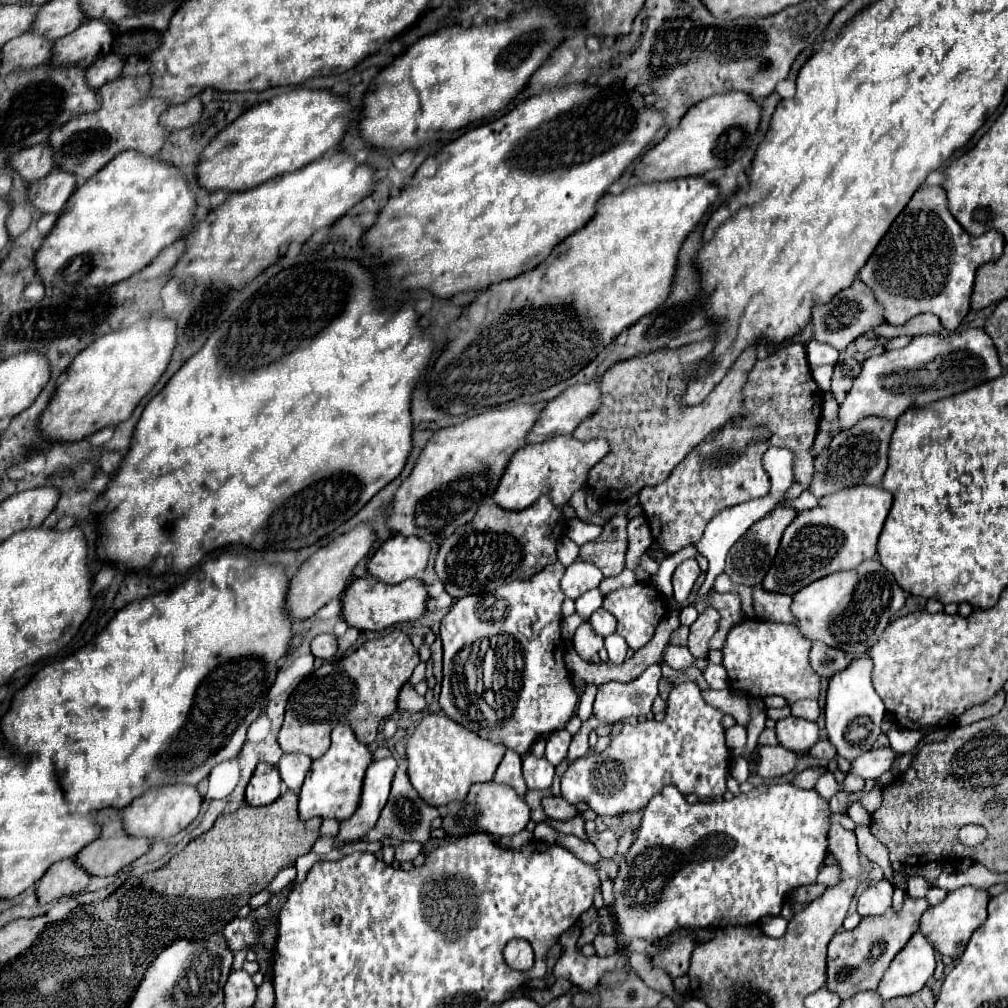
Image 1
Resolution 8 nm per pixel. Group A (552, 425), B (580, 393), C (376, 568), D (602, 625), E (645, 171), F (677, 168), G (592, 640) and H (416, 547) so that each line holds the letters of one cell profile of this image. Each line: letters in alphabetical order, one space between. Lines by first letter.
A B
C H
D
E F
G

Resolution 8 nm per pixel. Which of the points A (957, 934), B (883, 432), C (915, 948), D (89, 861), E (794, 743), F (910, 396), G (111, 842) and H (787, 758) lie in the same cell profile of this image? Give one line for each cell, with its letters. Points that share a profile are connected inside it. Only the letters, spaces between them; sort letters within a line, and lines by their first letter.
A
B
C
D G
E
F
H

